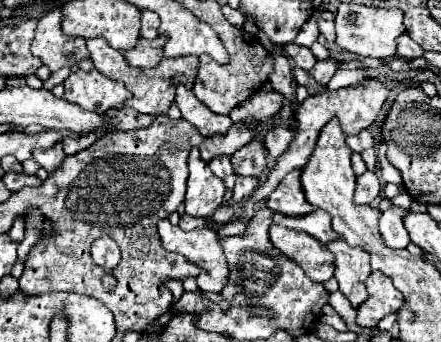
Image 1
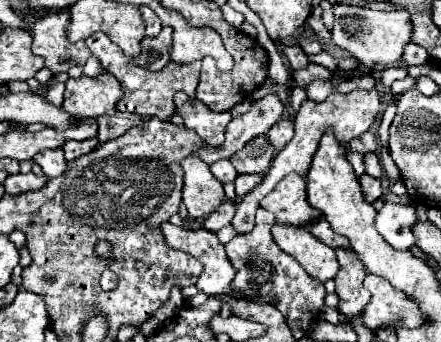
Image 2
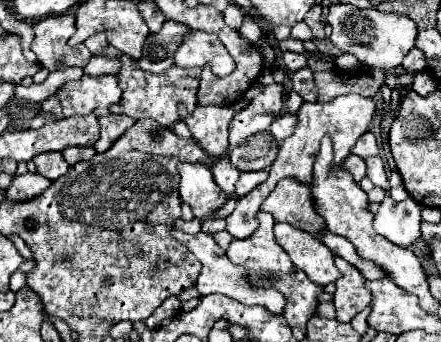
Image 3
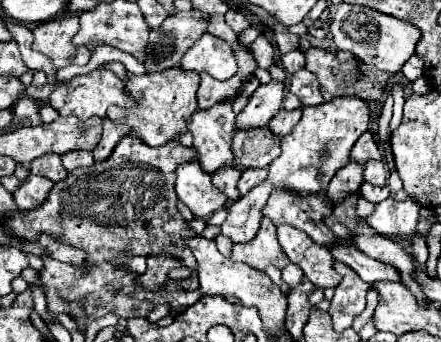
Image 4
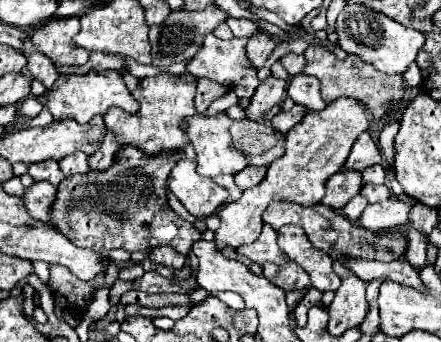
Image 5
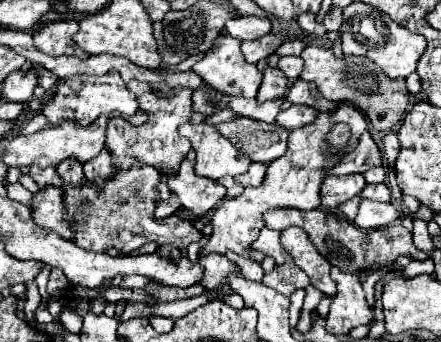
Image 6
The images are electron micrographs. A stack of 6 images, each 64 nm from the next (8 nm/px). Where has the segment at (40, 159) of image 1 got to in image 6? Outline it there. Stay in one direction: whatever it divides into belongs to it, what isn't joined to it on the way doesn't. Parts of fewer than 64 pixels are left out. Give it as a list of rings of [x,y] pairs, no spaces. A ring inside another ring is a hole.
[[[32,166],[32,168],[30,168],[30,176],[34,178],[34,182],[36,182],[40,188],[44,188],[44,186],[48,186],[48,184],[52,184],[52,186],[62,186],[62,178],[58,176],[56,166],[48,166],[48,168],[44,168],[44,170]]]

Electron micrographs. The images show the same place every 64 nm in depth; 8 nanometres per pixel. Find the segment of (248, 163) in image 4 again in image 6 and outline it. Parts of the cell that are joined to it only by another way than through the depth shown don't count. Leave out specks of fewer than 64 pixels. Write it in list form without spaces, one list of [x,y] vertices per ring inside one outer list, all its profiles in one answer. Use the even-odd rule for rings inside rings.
[[[238,116],[232,122],[222,122],[218,128],[224,130],[234,148],[244,152],[244,156],[248,156],[252,162],[268,164],[286,152],[288,130],[280,128],[278,124]],[[262,130],[276,130],[276,134]]]

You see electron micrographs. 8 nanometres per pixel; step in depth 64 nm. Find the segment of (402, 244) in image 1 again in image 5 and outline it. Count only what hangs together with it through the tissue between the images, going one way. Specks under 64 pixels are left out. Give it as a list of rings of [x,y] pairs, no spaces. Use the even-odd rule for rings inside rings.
[[[396,196],[380,202],[380,204],[368,204],[364,214],[360,216],[360,224],[366,230],[378,232],[378,230],[392,230],[392,228],[410,228],[410,210],[414,204],[400,202]]]

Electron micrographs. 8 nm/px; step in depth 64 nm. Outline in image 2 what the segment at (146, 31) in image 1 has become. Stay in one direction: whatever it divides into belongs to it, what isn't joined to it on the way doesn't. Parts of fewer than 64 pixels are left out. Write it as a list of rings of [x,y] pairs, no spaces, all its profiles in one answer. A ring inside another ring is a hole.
[[[140,8],[144,24],[146,24],[146,36],[158,36],[162,26],[160,26],[160,18],[156,16],[156,12],[152,12],[150,8]]]

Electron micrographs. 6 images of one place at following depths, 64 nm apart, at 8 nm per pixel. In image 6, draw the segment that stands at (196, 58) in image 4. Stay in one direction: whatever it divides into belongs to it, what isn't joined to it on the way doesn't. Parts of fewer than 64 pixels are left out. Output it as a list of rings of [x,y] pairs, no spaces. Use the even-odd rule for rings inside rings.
[[[220,36],[212,42],[210,50],[204,54],[202,60],[198,60],[192,70],[212,88],[220,90],[220,92],[226,92],[230,96],[244,96],[244,98],[254,98],[258,88],[260,88],[260,82],[262,82],[262,74],[260,70],[256,68],[256,64],[248,64],[244,60],[244,54],[240,50],[240,40],[236,38],[230,38],[230,36]]]

